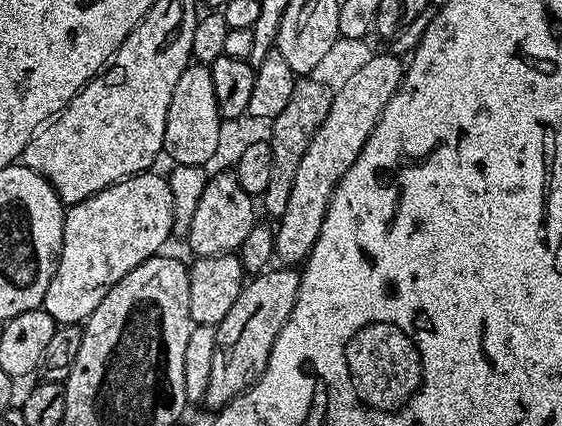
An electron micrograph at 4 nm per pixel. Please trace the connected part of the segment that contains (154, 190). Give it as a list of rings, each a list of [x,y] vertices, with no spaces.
[[[147,170],[136,176],[129,176],[118,184],[108,186],[79,204],[71,204],[65,209],[62,221],[62,250],[58,253],[58,263],[48,282],[48,290],[42,299],[42,308],[55,325],[81,325],[104,302],[104,294],[124,278],[140,262],[149,256],[157,256],[163,251],[166,239],[171,239],[173,230],[172,192],[165,175],[157,176],[157,171]]]

